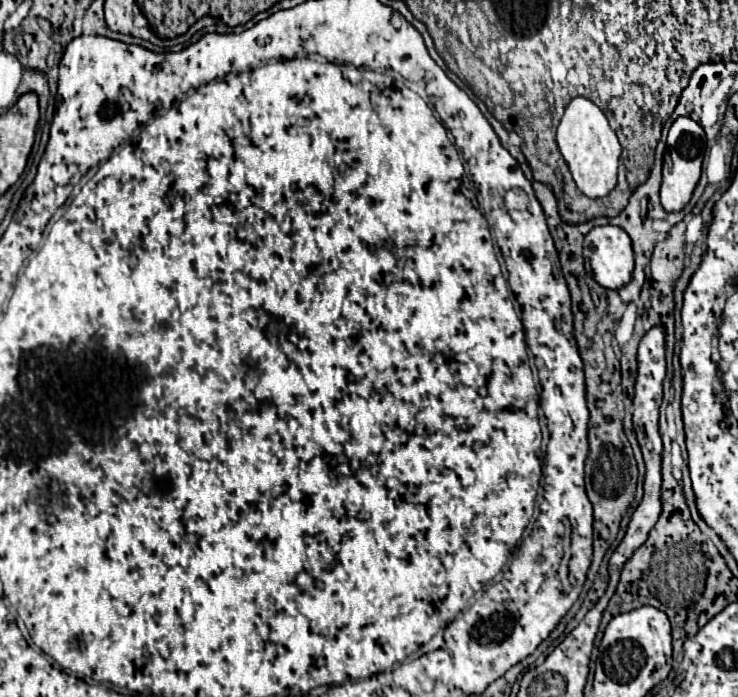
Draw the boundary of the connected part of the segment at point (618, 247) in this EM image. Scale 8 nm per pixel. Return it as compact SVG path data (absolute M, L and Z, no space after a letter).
M595 226L583 242L585 270L603 288L617 290L631 280L633 248L631 238L619 226Z

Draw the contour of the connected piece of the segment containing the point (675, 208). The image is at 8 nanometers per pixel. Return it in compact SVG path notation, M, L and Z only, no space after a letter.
M679 116L673 122L669 136L667 136L667 150L665 150L665 158L663 158L663 184L661 184L661 204L667 212L679 212L689 204L691 194L701 176L705 144L707 144L707 138L705 138L705 132L699 126L699 122L687 118L687 116Z

